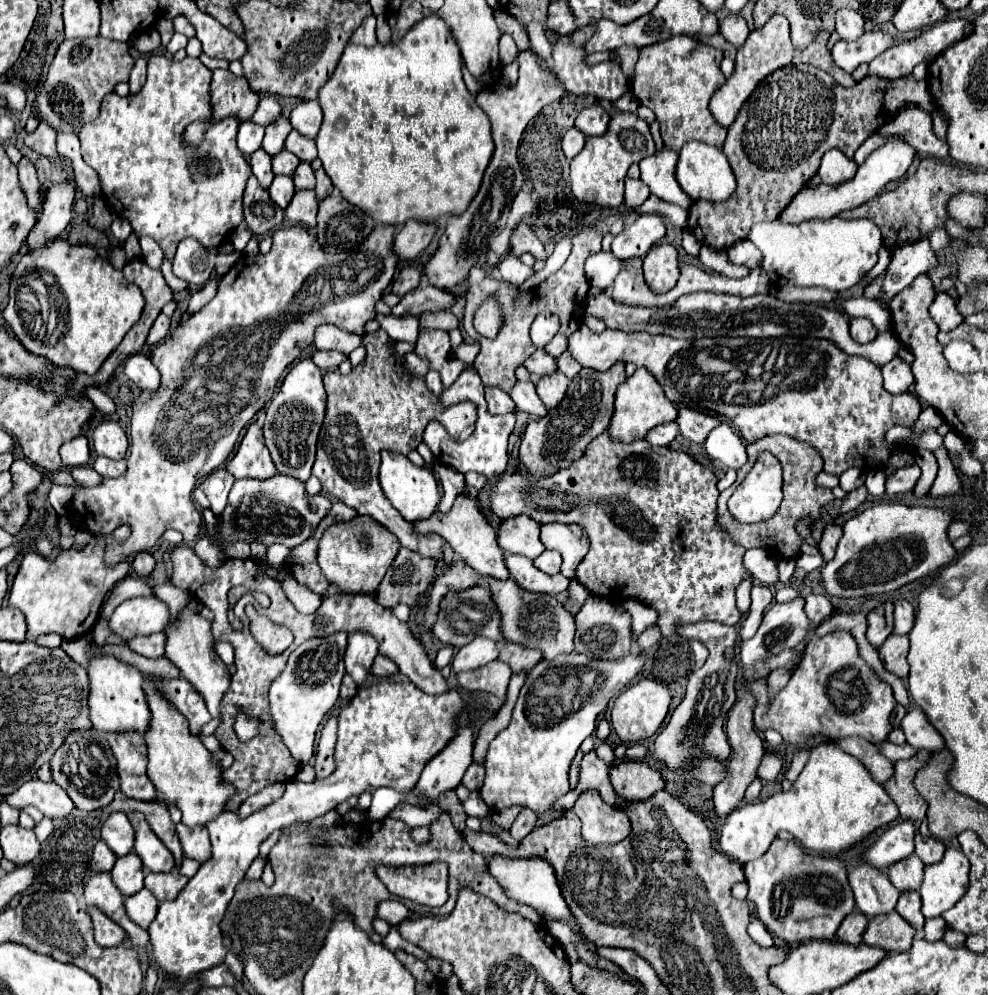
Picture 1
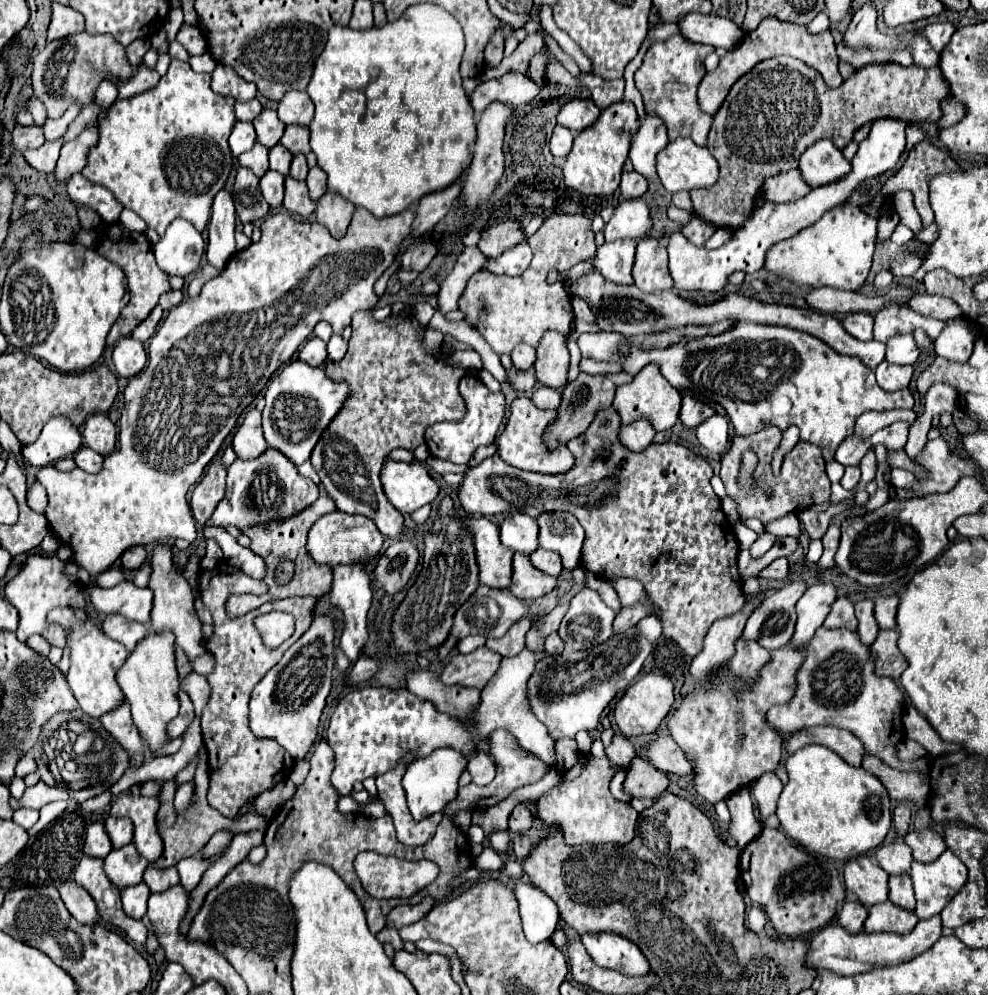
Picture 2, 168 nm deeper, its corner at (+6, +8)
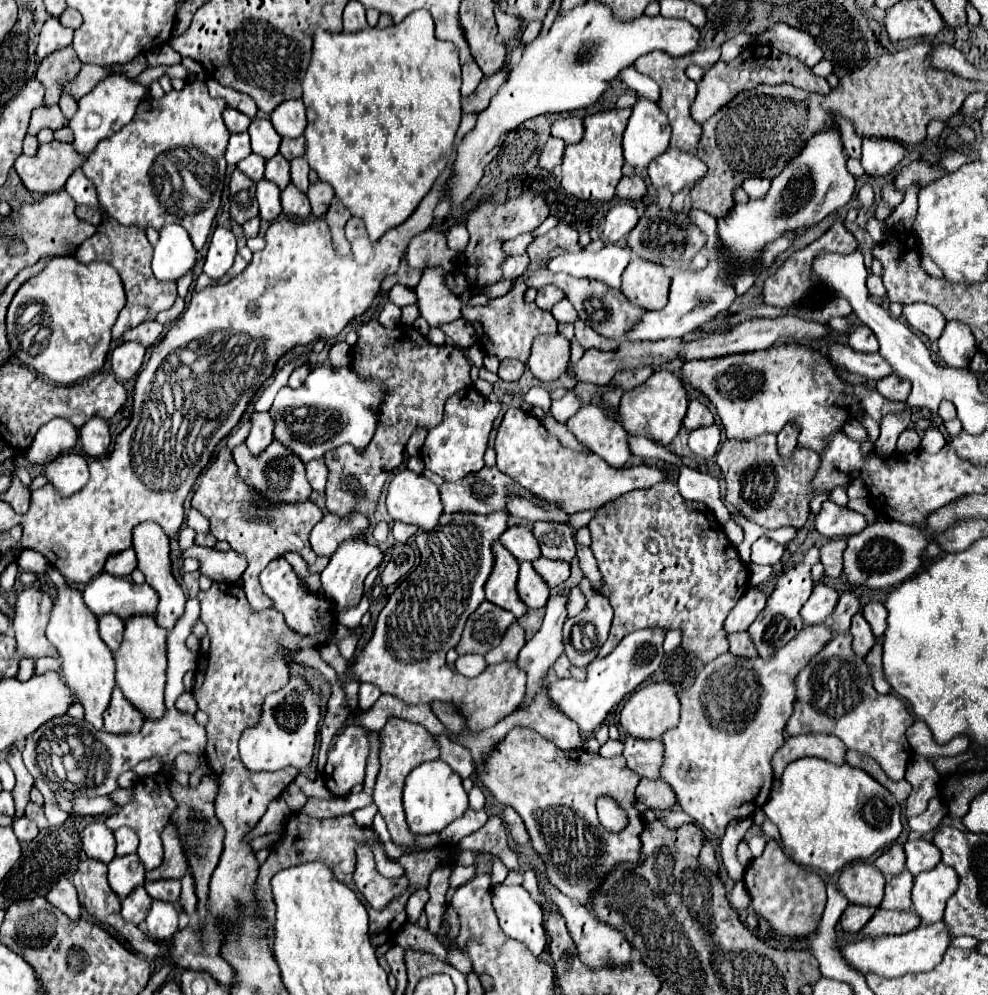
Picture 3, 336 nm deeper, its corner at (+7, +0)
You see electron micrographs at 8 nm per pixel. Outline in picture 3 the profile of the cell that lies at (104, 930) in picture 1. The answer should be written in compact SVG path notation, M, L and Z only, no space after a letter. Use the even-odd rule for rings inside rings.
M59 880L55 888L49 890L45 896L53 906L57 906L63 914L69 916L69 920L79 920L81 918L81 902L77 898L77 890L69 880Z

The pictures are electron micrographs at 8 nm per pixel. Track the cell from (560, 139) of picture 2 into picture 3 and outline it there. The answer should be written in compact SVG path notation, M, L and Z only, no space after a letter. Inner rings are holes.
M549 138L541 152L539 166L545 170L553 170L555 166L559 166L563 162L563 152L565 152L565 142L559 138Z

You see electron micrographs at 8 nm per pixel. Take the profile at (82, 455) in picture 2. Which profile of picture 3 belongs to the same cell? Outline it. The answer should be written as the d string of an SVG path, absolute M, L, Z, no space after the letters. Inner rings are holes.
M75 452L61 454L45 464L45 474L49 478L49 484L59 488L61 494L73 494L89 482L87 460L85 456Z

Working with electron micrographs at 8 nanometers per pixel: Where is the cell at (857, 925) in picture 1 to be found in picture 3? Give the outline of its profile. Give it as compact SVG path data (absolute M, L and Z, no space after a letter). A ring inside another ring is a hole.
M847 906L845 912L841 914L841 928L843 932L849 932L849 934L859 934L863 930L863 926L869 922L869 918L873 916L873 908L869 906Z

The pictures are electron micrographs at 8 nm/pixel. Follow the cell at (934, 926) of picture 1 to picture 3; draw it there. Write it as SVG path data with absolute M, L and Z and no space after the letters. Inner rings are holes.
M937 922L931 926L919 926L899 936L879 936L873 942L869 942L867 938L857 942L847 942L839 948L839 952L849 962L849 966L861 974L879 974L883 978L899 978L911 972L933 970L933 966L941 962L941 956L945 954L949 942L951 938L949 938L949 930L945 928L945 922Z

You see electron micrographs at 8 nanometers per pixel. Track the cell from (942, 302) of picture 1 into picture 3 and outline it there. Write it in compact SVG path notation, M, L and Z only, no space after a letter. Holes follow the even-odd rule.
M917 302L917 304L907 304L903 308L903 314L907 318L907 322L923 332L929 340L937 340L947 324L945 316L941 312L937 312L937 308L933 308L931 304L923 304L923 302Z

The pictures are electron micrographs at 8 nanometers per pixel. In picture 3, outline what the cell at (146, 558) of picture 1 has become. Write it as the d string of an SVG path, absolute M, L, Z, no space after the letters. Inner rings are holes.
M133 548L109 556L109 560L105 564L105 572L113 574L113 576L121 576L121 578L131 576L131 572L135 568L137 568L137 554L135 554Z

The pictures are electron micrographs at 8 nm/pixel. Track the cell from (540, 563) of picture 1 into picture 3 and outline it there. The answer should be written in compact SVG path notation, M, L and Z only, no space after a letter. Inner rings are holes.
M541 556L539 560L535 560L533 568L549 584L549 588L555 588L555 586L563 584L569 578L569 564L557 562L557 560L549 560L545 556Z

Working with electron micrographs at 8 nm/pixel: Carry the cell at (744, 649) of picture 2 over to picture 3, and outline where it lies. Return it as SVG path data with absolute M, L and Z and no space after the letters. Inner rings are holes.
M737 632L737 634L729 634L729 652L741 658L755 658L757 650L755 644L749 640L747 632Z

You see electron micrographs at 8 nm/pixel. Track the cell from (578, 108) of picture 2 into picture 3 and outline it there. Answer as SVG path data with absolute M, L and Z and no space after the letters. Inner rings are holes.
M569 116L569 118L557 120L557 122L551 126L551 136L561 138L561 140L565 140L567 144L579 142L579 140L583 138L583 132L585 132L583 120L577 118L577 116Z

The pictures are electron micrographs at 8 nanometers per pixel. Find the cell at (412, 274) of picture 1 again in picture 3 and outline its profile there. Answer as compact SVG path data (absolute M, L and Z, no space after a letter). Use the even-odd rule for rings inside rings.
M425 230L417 234L407 248L407 264L419 270L441 266L445 272L453 272L457 256L459 254L447 246L445 234L435 230Z

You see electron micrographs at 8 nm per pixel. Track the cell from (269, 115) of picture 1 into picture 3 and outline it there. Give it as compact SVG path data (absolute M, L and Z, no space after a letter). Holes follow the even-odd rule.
M227 108L223 112L223 120L225 120L229 132L247 132L247 128L251 124L249 116L245 116L245 114L241 114L239 110L233 110L233 108Z

